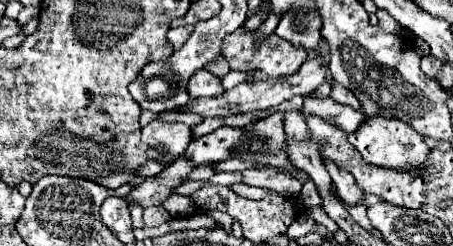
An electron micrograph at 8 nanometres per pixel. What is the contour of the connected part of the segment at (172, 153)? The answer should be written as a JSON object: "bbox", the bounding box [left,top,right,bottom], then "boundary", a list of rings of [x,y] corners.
{"bbox":[143,119,191,159],"boundary":[[[153,119],[143,127],[143,137],[149,145],[149,159],[177,159],[191,141],[191,129],[183,123],[165,123]]]}

